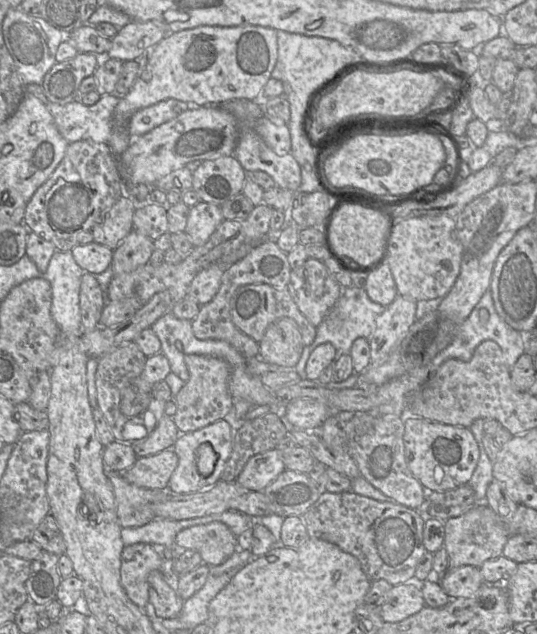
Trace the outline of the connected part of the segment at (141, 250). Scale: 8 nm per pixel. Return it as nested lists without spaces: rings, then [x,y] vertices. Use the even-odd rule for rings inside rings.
[[[133,229],[113,251],[113,276],[130,273],[145,265],[154,250],[154,240]]]

